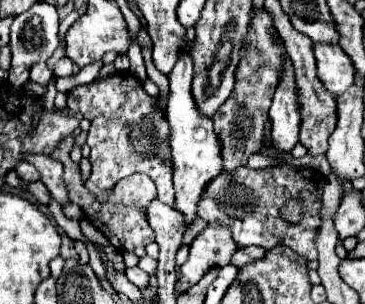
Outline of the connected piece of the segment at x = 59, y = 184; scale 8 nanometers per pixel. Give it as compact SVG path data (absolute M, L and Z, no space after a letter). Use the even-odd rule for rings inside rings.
M25 155L23 159L37 167L37 171L41 173L41 181L45 183L45 187L49 189L53 199L59 205L65 205L69 199L67 199L67 191L65 191L65 185L63 185L63 167L61 167L61 163L47 157L47 155Z

